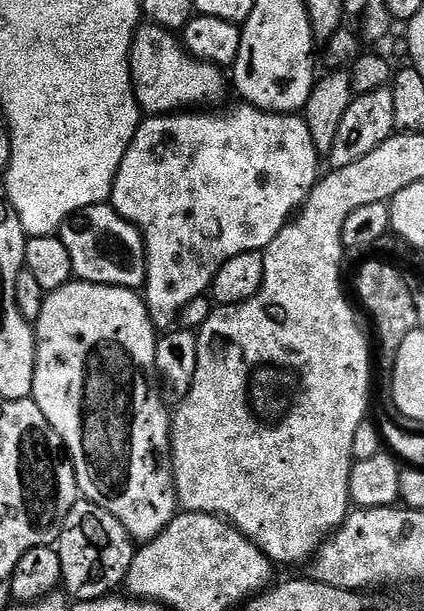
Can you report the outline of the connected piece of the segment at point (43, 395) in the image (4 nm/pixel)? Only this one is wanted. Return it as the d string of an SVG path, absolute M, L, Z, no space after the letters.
M80 280L68 282L63 288L46 293L43 312L39 312L35 323L35 337L37 339L37 359L35 360L31 397L39 404L43 416L47 416L50 431L56 437L57 434L61 437L61 442L65 445L70 460L73 461L73 478L77 481L78 488L81 489L80 497L86 502L99 504L99 508L107 511L112 516L114 523L130 539L141 544L150 542L152 538L159 536L159 532L163 532L163 528L167 528L174 514L178 513L179 503L171 461L171 410L165 407L165 402L161 399L162 387L158 382L157 339L159 334L154 327L153 319L149 316L149 307L146 306L144 297L138 291L129 290L125 286L104 286Z

